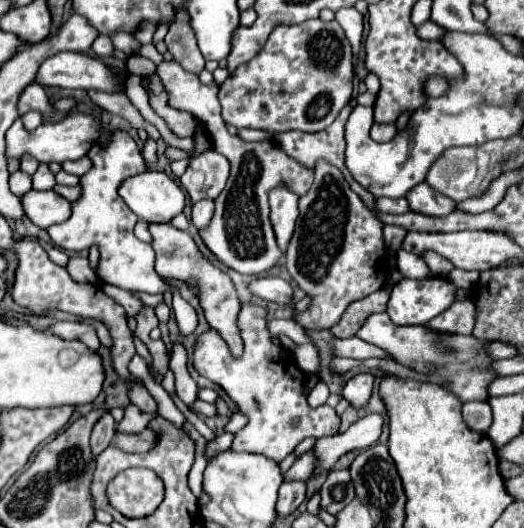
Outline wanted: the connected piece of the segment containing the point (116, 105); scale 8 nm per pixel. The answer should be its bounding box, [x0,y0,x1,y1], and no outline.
[87,89,161,141]

